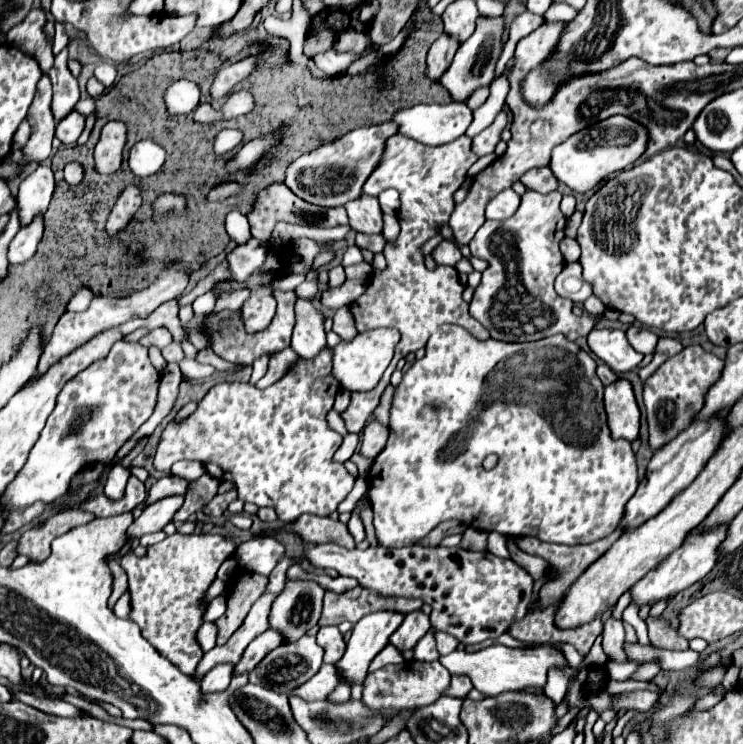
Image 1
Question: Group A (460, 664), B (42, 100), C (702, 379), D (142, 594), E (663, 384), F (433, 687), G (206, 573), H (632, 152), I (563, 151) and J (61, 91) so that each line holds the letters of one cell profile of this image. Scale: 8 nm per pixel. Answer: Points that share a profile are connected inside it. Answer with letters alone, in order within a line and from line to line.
A
B
C E
D G
F
H I
J

